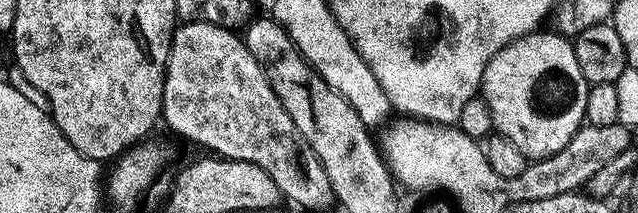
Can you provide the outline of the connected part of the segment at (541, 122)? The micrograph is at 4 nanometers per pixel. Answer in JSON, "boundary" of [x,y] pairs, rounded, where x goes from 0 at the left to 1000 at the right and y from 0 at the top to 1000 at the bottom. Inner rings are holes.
{"boundary":[[[842,141],[804,188],[765,291],[755,352],[752,451],[768,507],[773,596],[779,634],[793,638],[828,742],[859,737],[887,685],[915,582],[925,399],[909,347],[909,291],[903,291],[900,211],[873,146]]]}

